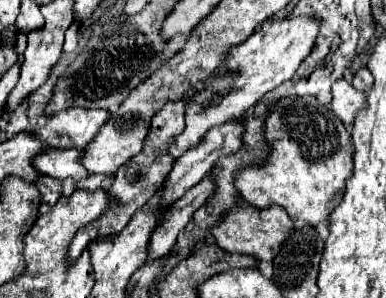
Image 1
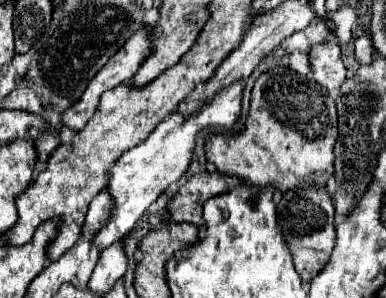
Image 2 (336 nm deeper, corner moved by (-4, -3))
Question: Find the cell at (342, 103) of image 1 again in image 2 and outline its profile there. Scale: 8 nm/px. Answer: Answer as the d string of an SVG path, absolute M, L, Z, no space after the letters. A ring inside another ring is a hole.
M335 42L319 44L319 48L311 52L311 66L313 78L329 92L339 90L341 84L347 80L347 68L341 62L341 50Z

